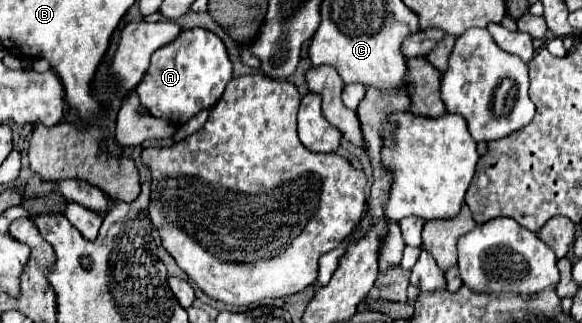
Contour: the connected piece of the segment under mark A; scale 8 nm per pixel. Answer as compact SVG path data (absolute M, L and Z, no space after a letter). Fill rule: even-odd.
M201 27L183 29L177 41L163 45L151 57L149 69L145 71L141 83L137 85L137 95L141 105L153 113L153 117L161 117L171 121L173 125L185 125L191 117L195 117L201 109L213 105L227 83L233 79L233 65L227 57L227 49L223 41Z

